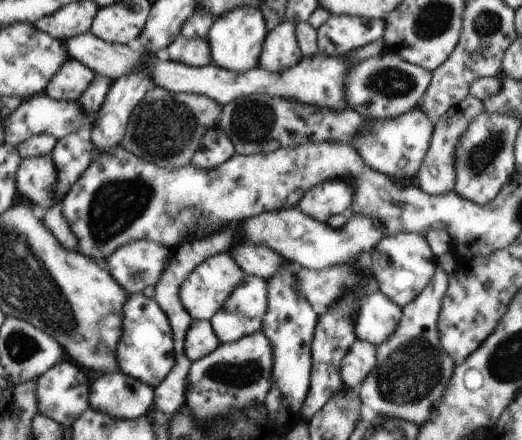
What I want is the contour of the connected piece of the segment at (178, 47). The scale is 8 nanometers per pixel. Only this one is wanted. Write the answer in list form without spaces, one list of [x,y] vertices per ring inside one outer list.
[[[180,34],[166,52],[170,61],[191,67],[203,67],[211,62],[209,44],[204,39],[187,39]]]

